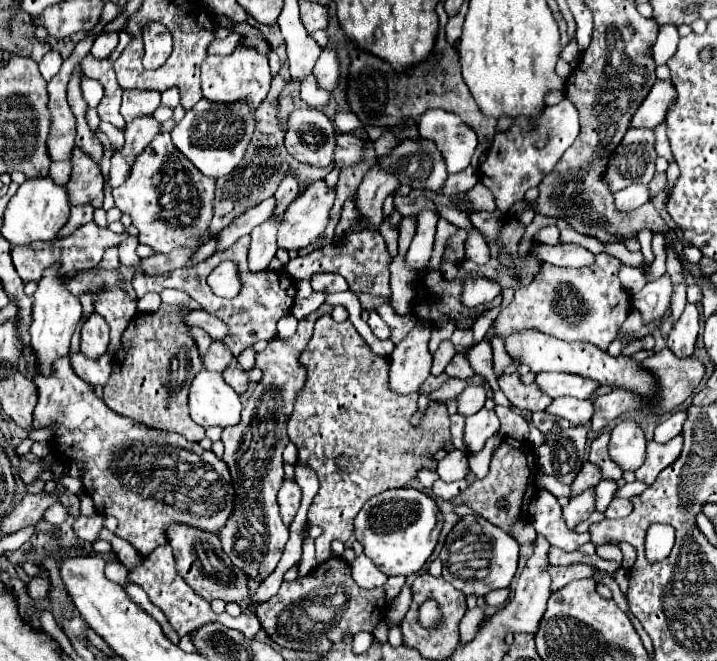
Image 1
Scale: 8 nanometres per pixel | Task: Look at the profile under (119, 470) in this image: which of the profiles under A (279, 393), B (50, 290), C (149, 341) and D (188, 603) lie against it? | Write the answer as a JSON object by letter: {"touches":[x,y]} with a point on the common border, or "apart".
{"A":{"touches":[235,493]},"B":{"touches":[52,367]},"C":{"touches":[147,425]},"D":{"touches":[156,548]}}

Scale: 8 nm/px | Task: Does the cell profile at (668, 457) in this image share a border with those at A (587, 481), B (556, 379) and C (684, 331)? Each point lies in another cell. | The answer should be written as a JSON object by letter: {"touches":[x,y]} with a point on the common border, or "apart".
{"A":"apart","B":"apart","C":"apart"}

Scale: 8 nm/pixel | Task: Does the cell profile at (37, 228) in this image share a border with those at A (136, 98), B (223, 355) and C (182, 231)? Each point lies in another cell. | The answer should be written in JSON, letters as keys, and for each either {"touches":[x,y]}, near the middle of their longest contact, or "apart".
{"A":"apart","B":"apart","C":"apart"}

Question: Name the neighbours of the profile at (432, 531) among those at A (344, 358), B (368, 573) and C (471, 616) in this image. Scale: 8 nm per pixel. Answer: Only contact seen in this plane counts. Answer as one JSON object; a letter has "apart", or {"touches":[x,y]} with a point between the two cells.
{"A":{"touches":[368,499]},"B":{"touches":[375,565]},"C":"apart"}

